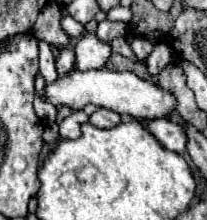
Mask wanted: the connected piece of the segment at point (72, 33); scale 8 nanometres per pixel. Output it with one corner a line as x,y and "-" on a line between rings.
64,16
62,18
62,28
68,32
70,38
80,38
84,34
84,26
76,20
72,20
72,16

